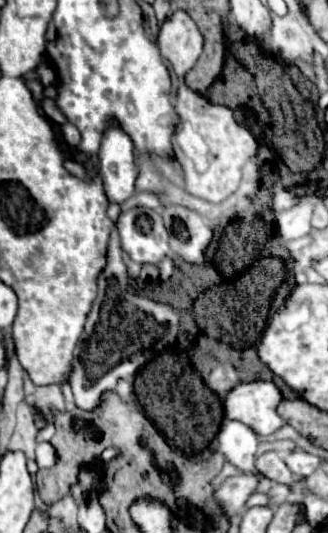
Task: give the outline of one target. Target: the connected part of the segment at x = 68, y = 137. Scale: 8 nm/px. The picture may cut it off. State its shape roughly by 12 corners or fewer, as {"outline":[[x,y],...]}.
{"outline":[[73,124],[61,126],[61,136],[71,148],[79,144],[81,132]]}

